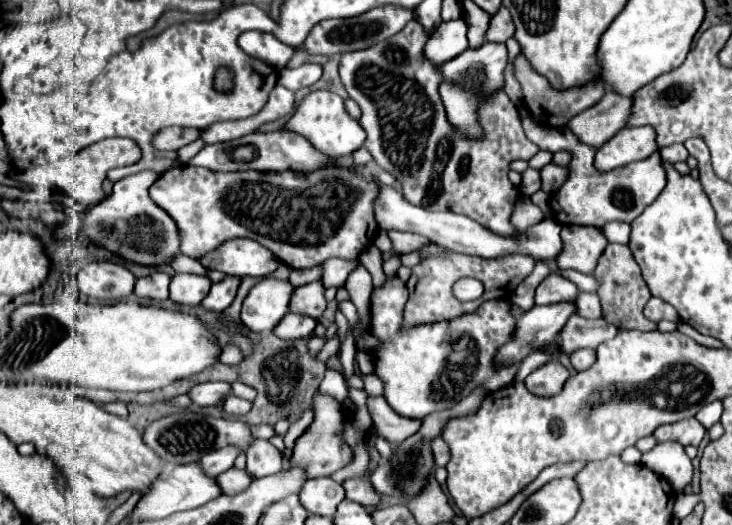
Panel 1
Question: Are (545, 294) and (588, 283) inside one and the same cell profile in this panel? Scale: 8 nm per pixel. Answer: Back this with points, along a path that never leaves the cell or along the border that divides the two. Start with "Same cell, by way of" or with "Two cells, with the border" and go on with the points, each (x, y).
Two cells, with the border (552, 271), (555, 274), (561, 275), (564, 279), (568, 279), (568, 281), (573, 281), (579, 292)

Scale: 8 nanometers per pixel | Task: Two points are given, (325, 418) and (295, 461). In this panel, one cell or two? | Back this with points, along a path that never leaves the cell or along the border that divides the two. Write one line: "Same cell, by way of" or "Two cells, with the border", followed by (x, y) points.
Same cell, by way of (312, 440)

